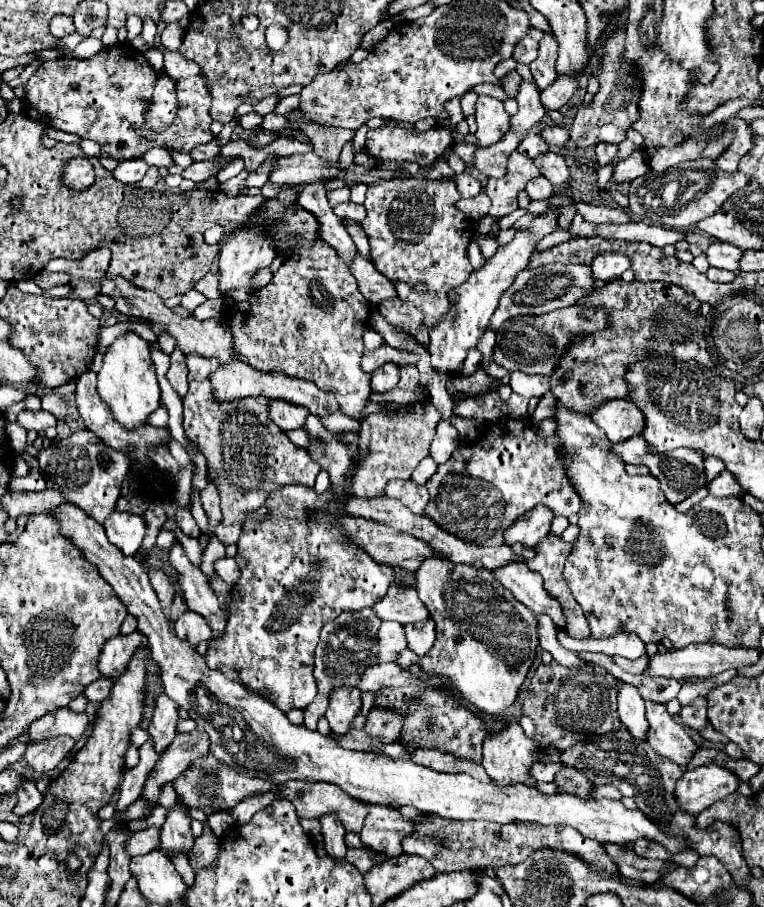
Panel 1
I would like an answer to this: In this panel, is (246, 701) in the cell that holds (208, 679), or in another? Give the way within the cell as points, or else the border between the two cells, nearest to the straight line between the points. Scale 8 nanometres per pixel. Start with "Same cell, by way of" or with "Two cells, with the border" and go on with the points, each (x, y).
Same cell, by way of (239, 703)

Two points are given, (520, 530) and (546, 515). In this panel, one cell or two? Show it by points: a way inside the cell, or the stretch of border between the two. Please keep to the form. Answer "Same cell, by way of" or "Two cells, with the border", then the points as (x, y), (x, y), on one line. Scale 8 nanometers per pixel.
Same cell, by way of (524, 530)

